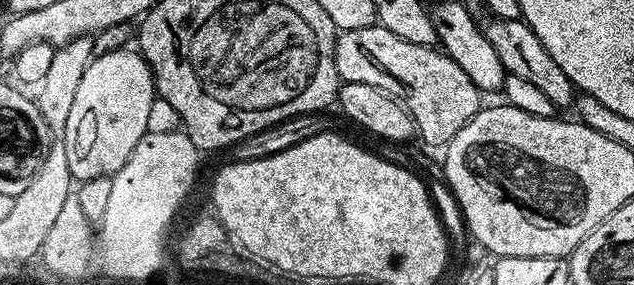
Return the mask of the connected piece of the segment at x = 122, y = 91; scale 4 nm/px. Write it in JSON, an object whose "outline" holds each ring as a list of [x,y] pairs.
{"outline":[[[121,48],[93,57],[82,76],[82,84],[78,84],[78,93],[74,96],[74,105],[70,107],[70,116],[66,119],[66,132],[63,136],[66,144],[66,164],[70,164],[73,179],[85,182],[91,178],[103,178],[119,172],[137,144],[149,133],[147,116],[150,114],[153,99],[152,70],[135,49]]]}

